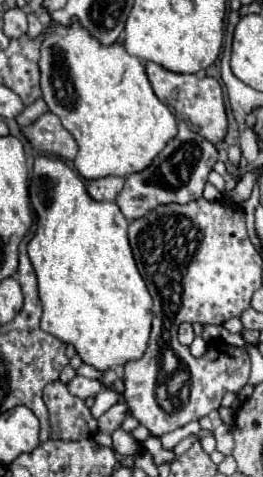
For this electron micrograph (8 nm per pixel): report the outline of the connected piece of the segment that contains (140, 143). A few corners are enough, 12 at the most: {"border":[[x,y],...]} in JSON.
{"border":[[77,19],[43,29],[43,99],[85,179],[177,135],[145,63]]}

